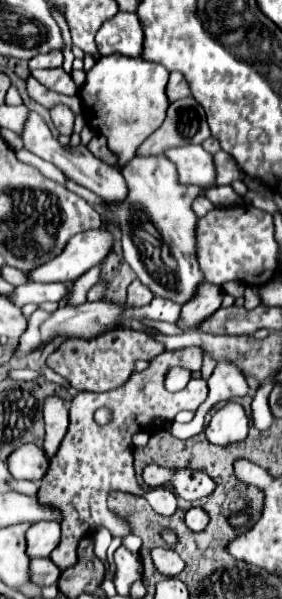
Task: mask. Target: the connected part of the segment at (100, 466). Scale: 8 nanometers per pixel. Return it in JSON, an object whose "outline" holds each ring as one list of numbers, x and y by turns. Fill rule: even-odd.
{"outline":[[157,356,151,360,151,366,143,372,131,374,131,378,115,390,109,392,79,392,71,402,69,412,69,430,57,450,57,454,51,458,49,470,41,480,37,500,41,504,57,508,61,512,61,542,53,550,51,560,57,564,57,568,65,570,77,562,77,544,83,536,93,534,99,526,109,528,113,536,127,536,131,534,129,526,119,520,113,512,107,508,107,494,111,490,125,490,135,496,144,497,151,507,158,507,164,516,172,516,177,510,176,495,168,489,158,487,149,492,139,488,135,480,133,470,133,442,131,438,135,432,141,432,143,428,151,432,153,418,157,416,165,424,169,424,177,412,189,410,195,412,199,404,207,396,207,382,203,380,189,380,185,390,181,392,167,392,163,386,165,372,159,372],[99,408,111,410,111,422,107,426,99,426,93,418,93,414]]}

